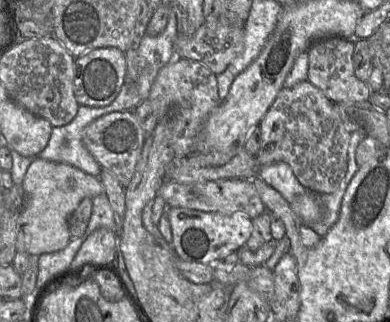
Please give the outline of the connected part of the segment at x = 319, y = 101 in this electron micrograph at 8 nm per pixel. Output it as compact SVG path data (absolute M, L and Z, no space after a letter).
M308 81L285 86L259 123L260 148L254 155L263 167L270 163L288 163L298 181L317 194L338 190L345 176L351 134L345 129L335 105Z

